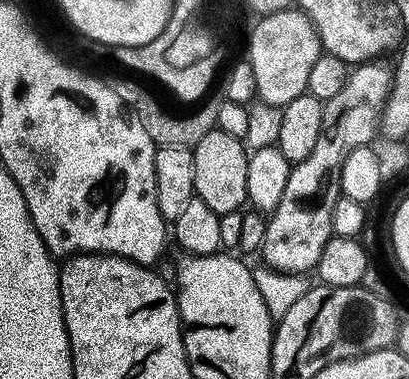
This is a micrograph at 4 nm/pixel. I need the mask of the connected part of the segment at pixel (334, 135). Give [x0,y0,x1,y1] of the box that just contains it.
[289,59,393,177]

